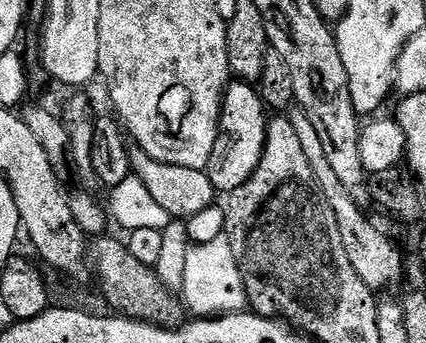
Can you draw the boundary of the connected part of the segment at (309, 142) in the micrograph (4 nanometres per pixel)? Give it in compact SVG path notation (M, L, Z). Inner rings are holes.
M298 109L290 112L289 118L297 137L301 141L301 146L305 149L305 157L309 157L309 165L313 165L313 173L319 182L321 193L325 201L333 209L337 217L337 229L341 229L341 242L345 245L345 253L349 253L349 261L353 269L357 269L357 277L365 281L365 285L372 291L382 292L382 287L387 287L390 283L399 283L403 279L403 255L395 248L395 243L383 231L378 231L373 224L367 220L367 211L358 207L349 197L345 185L337 178L337 173L329 166L329 157L325 157L325 145L321 145L321 137L317 129L313 129L313 121L304 111Z

